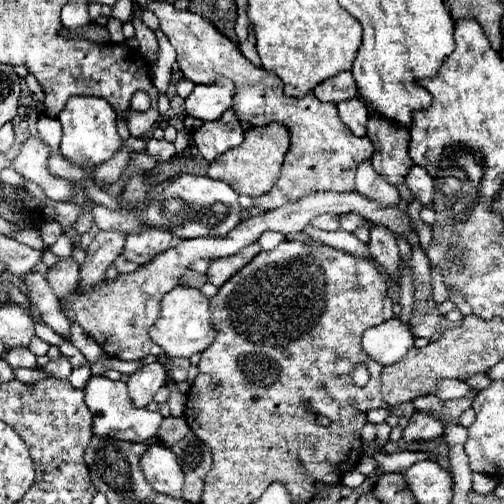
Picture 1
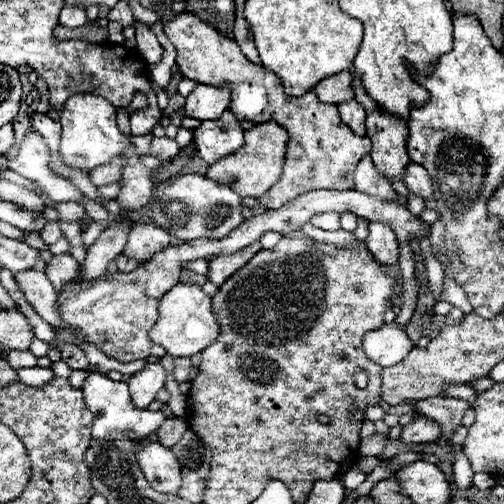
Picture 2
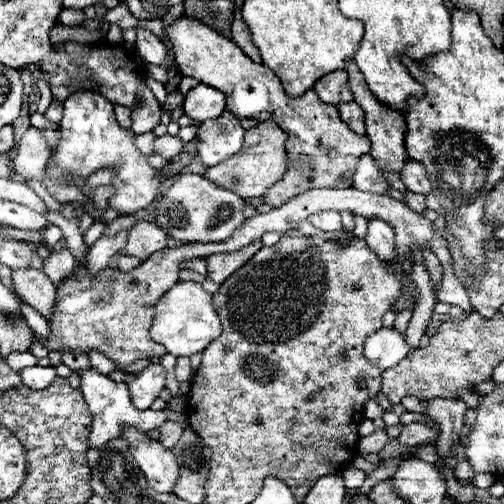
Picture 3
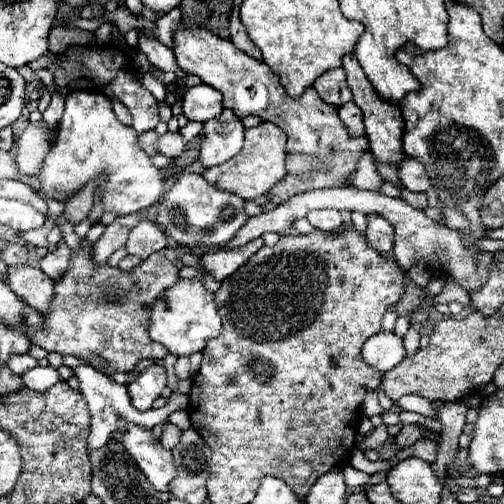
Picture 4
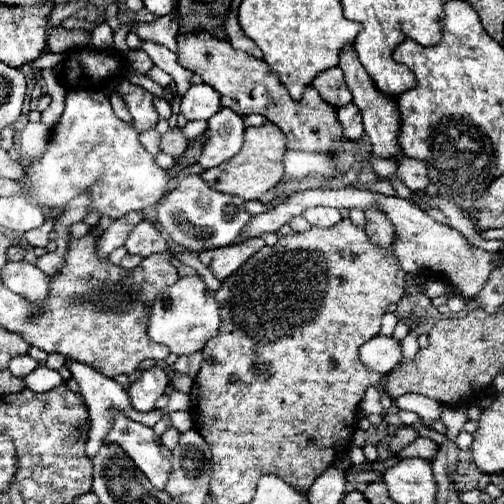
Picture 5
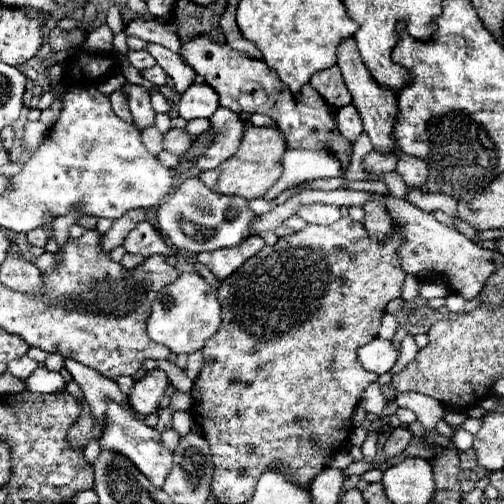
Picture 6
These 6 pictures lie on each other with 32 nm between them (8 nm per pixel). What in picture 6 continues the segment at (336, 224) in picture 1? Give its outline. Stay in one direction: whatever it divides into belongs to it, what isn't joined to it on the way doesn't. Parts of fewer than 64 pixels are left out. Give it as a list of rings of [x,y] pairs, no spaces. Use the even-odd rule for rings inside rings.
[[[312,204],[312,206],[302,206],[298,212],[300,218],[304,218],[308,224],[334,224],[340,220],[340,210],[336,206],[326,206],[326,204]]]

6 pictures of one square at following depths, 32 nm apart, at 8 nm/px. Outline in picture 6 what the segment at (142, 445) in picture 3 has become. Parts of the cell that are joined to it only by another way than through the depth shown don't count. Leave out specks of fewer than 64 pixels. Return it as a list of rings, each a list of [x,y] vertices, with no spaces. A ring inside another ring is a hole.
[[[110,402],[108,404],[108,426],[106,426],[106,432],[104,436],[100,438],[100,448],[104,450],[116,450],[120,454],[124,454],[126,458],[130,458],[136,468],[156,486],[156,488],[162,488],[164,486],[164,480],[168,476],[168,472],[172,470],[172,452],[166,450],[160,442],[160,434],[146,426],[142,420],[134,418],[130,408],[126,406],[120,406],[116,402]]]

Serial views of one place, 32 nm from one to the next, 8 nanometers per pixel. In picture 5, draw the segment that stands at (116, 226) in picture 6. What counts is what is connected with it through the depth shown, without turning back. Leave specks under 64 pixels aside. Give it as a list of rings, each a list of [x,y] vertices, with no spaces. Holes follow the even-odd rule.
[[[130,212],[130,214],[122,216],[122,218],[116,218],[116,220],[110,224],[110,228],[106,228],[104,234],[102,234],[102,236],[98,238],[98,242],[96,242],[96,246],[98,246],[98,252],[96,252],[98,258],[100,258],[100,260],[102,260],[102,258],[108,258],[108,254],[110,254],[112,250],[124,246],[130,230],[132,230],[138,222],[142,222],[142,220],[144,220],[144,216],[142,216],[140,212]]]

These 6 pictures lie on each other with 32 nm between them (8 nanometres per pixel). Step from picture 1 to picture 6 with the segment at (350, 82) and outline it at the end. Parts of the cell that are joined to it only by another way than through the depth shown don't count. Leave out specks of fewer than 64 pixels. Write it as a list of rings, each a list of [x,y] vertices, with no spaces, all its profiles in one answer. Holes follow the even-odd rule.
[[[332,66],[328,70],[322,70],[312,76],[310,84],[318,90],[318,94],[334,108],[342,108],[352,102],[352,96],[342,80],[342,72],[338,66]]]

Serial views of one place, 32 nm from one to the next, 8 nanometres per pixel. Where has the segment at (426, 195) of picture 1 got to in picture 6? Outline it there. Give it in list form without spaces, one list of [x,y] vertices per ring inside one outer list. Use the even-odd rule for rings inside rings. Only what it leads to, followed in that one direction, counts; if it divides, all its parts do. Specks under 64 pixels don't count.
[[[408,154],[398,156],[398,168],[396,172],[402,176],[408,188],[420,188],[428,180],[428,166],[424,160]]]

